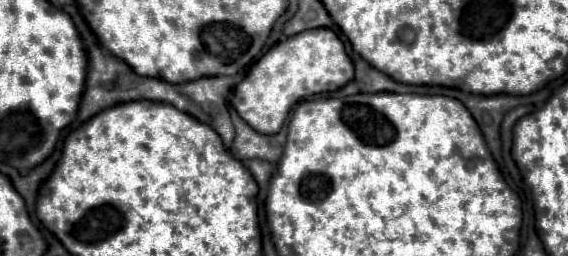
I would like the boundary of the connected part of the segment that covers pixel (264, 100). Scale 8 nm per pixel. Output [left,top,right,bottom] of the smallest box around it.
[230,28,354,134]

